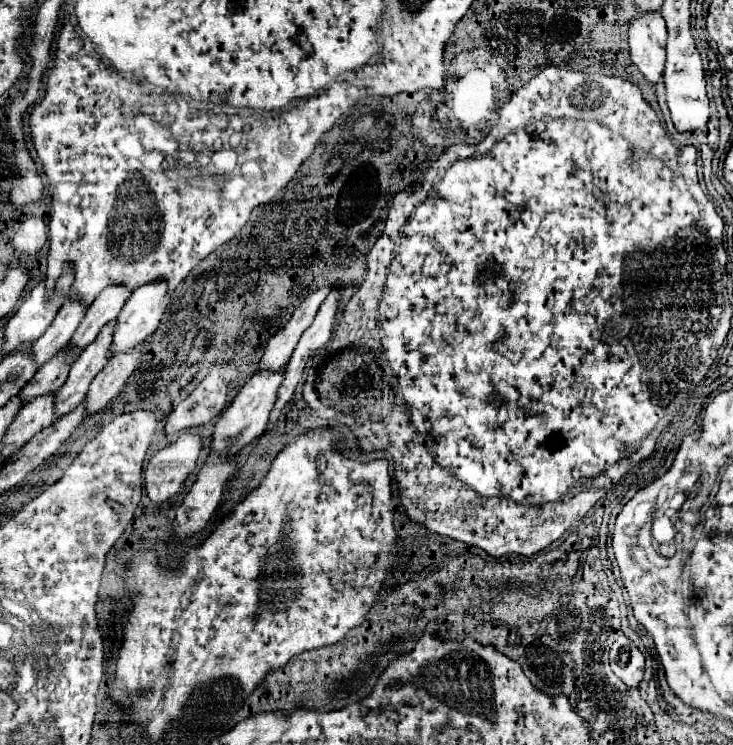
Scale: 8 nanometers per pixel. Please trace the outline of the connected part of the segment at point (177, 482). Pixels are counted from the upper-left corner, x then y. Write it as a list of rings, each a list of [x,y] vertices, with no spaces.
[[[184,432],[178,442],[156,452],[144,472],[146,494],[152,502],[164,502],[174,496],[186,476],[194,470],[200,454],[200,436]]]

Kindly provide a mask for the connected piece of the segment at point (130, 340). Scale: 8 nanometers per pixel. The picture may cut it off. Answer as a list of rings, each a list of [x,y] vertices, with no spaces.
[[[146,284],[132,292],[116,318],[108,358],[130,352],[134,346],[144,342],[154,328],[158,328],[166,304],[170,304],[166,284]]]

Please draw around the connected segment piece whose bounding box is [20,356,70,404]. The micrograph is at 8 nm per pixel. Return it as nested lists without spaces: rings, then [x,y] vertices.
[[[54,356],[54,360],[50,360],[50,364],[44,364],[36,372],[36,376],[22,388],[22,392],[20,392],[22,404],[28,404],[36,396],[56,392],[66,382],[68,370],[70,368],[66,368],[66,364],[62,364],[62,360],[58,360],[58,356]]]

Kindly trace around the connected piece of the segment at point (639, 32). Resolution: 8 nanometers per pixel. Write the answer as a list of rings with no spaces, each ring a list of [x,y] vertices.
[[[660,12],[636,16],[628,30],[628,46],[632,64],[650,84],[658,84],[666,62],[666,24]]]

